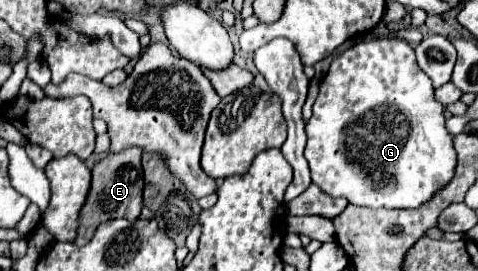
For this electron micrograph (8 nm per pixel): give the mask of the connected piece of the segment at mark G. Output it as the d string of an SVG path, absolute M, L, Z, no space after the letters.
M384 38L356 44L332 62L320 82L320 94L306 124L308 142L304 156L310 166L312 184L356 206L418 208L442 190L456 170L456 150L444 122L444 106L434 98L434 86L416 64L414 48L406 40Z

